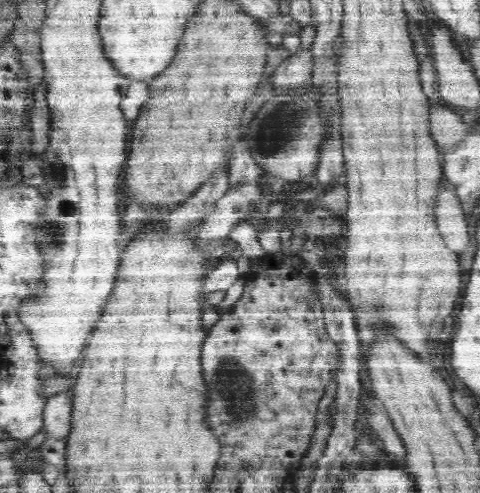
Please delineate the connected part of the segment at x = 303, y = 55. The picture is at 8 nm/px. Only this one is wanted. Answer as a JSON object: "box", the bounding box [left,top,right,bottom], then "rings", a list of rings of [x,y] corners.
{"box":[272,44,314,90],"rings":[[[313,44],[307,51],[296,51],[286,57],[282,64],[273,72],[272,83],[274,90],[279,87],[307,86],[311,80],[314,67]]]}

